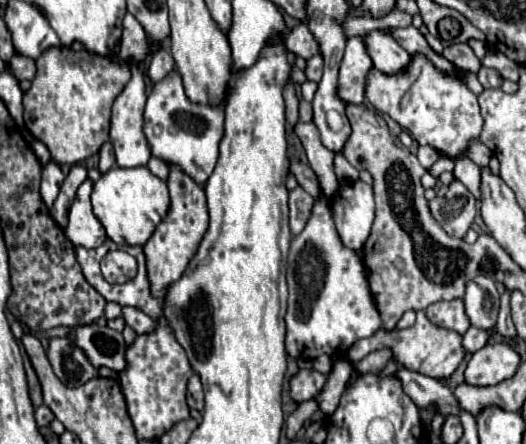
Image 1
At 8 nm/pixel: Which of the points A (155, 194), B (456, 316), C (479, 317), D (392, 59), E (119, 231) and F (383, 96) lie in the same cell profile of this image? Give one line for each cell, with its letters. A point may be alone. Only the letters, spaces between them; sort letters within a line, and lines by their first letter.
A E
B
C
D
F

